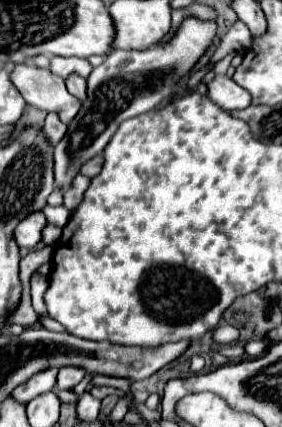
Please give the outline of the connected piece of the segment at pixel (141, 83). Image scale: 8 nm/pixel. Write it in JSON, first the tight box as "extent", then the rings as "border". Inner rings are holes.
{"extent":[55,19,215,191],"border":[[[189,19],[181,29],[177,29],[175,37],[165,45],[153,45],[145,51],[109,51],[105,55],[103,65],[95,67],[87,79],[89,91],[87,101],[81,105],[77,117],[69,123],[65,137],[55,147],[55,183],[57,189],[67,191],[73,185],[75,175],[81,165],[101,155],[105,145],[111,141],[117,127],[131,117],[147,113],[161,105],[165,99],[175,93],[177,85],[185,81],[191,67],[199,61],[199,57],[209,47],[215,35],[213,21]]]}

